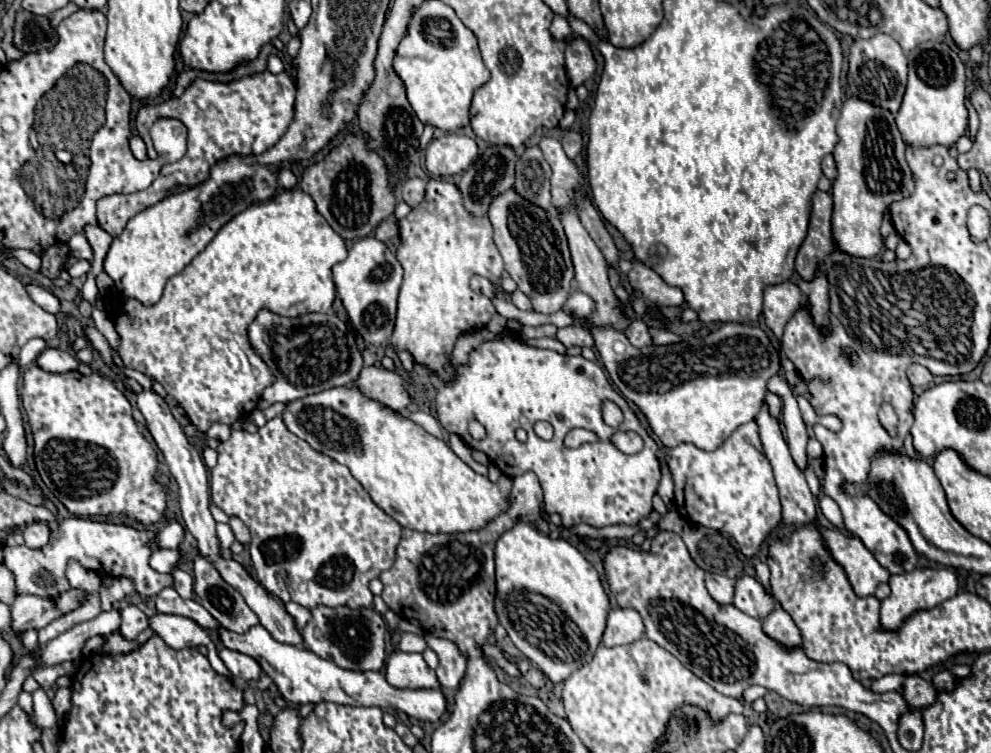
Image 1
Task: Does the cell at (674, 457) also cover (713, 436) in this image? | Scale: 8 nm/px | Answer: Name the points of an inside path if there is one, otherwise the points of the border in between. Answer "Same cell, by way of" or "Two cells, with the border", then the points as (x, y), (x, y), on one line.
Two cells, with the border (664, 447), (674, 447), (688, 443), (694, 444), (694, 446), (702, 450), (713, 452), (742, 424), (755, 421)

